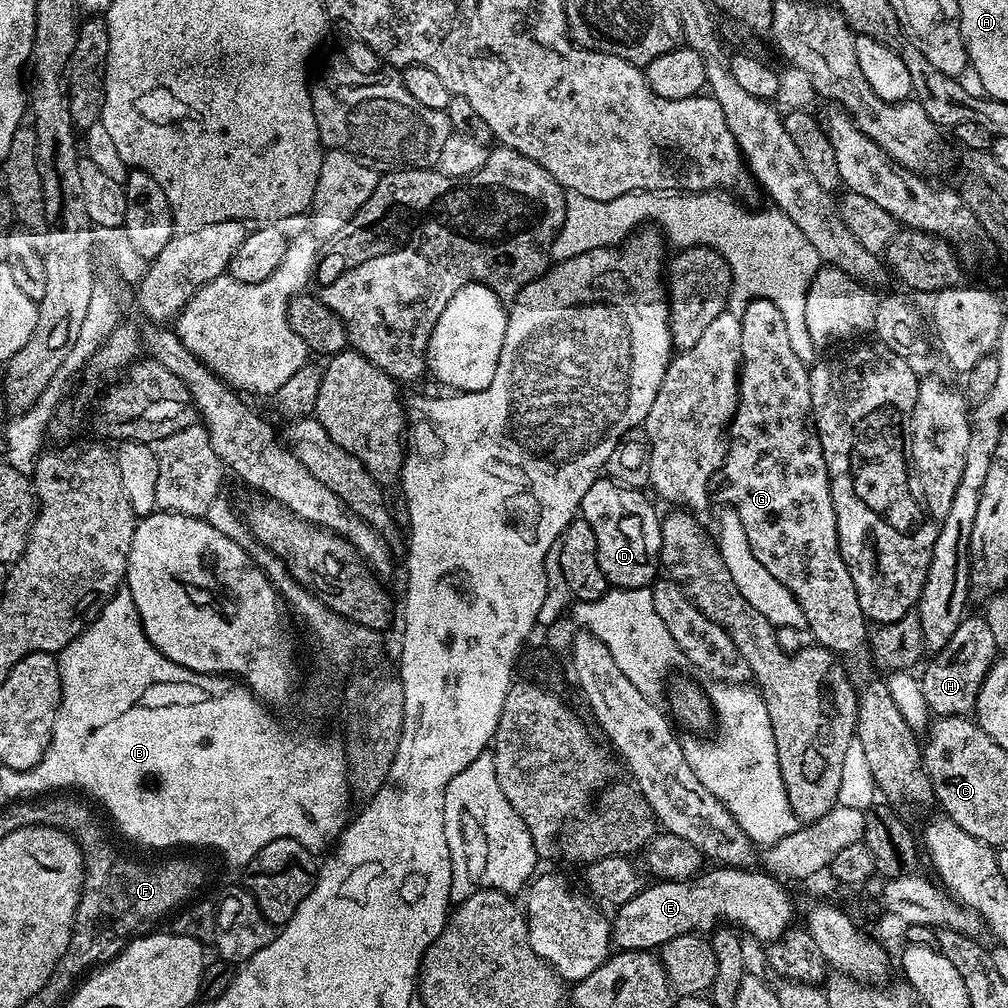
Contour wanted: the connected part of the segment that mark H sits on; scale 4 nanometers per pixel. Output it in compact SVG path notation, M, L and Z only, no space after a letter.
M965 615L958 630L950 638L950 642L935 653L932 665L919 677L922 694L926 694L929 709L937 717L967 717L976 711L976 700L980 696L980 687L984 676L991 670L998 659L998 641L991 623L980 616Z

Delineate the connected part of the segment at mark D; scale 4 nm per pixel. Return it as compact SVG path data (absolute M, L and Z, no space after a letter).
M597 478L580 503L582 519L594 530L598 542L598 566L613 589L647 588L658 576L661 517L644 495L635 488L623 488L615 480Z

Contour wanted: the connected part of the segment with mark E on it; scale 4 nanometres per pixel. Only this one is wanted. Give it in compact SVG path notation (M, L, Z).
M716 866L713 869L713 872L706 873L705 871L699 878L691 880L660 880L652 882L656 884L649 883L638 895L630 898L630 902L619 905L615 909L616 917L613 915L610 920L611 943L617 949L626 952L659 950L663 944L679 936L711 933L717 927L718 922L743 930L753 940L771 942L781 939L784 933L793 927L792 896L780 885L783 883L758 870L748 872L752 870L747 867Z

